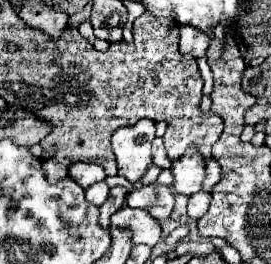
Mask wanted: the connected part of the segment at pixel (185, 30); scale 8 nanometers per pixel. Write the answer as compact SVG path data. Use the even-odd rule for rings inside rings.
M179 26L179 30L181 30L179 52L187 52L195 58L203 56L213 34L211 32L199 32L197 28L191 28L191 26Z

